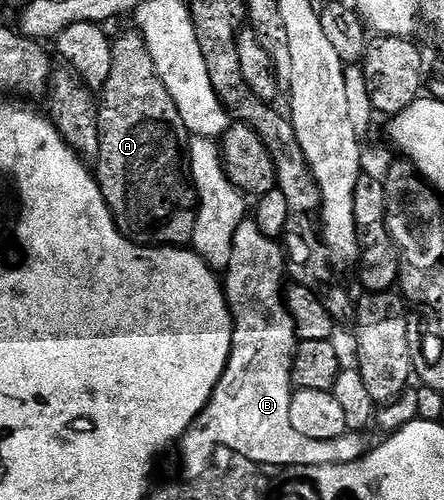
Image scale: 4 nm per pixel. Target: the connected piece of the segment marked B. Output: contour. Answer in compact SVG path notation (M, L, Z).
M256 221L239 225L231 265L223 275L225 298L235 320L233 348L211 401L179 440L181 459L192 473L208 469L219 447L243 453L254 465L266 463L276 469L350 463L365 455L364 434L346 433L331 441L315 441L303 437L291 425L291 397L295 390L293 355L297 351L299 328L285 306L285 263L287 255L282 244L265 236Z

